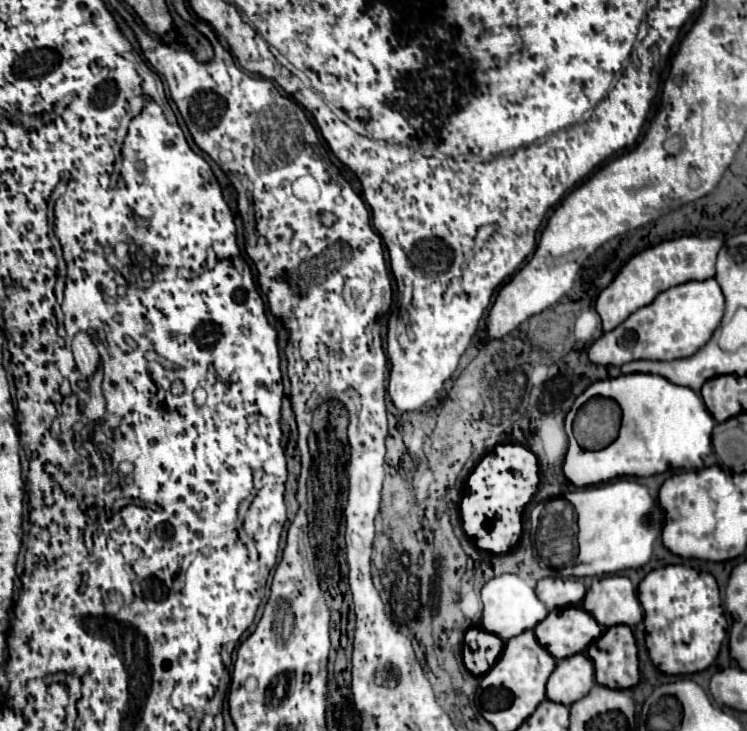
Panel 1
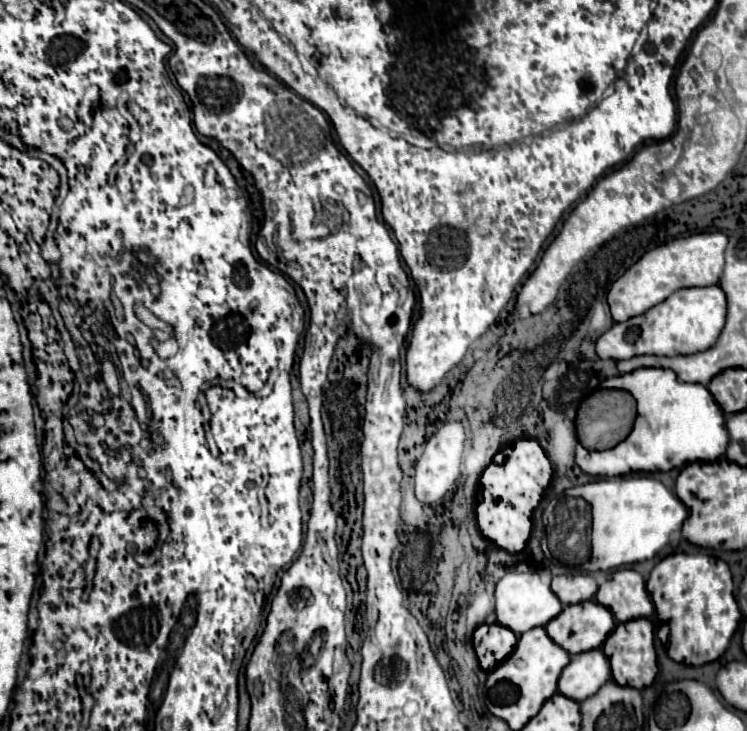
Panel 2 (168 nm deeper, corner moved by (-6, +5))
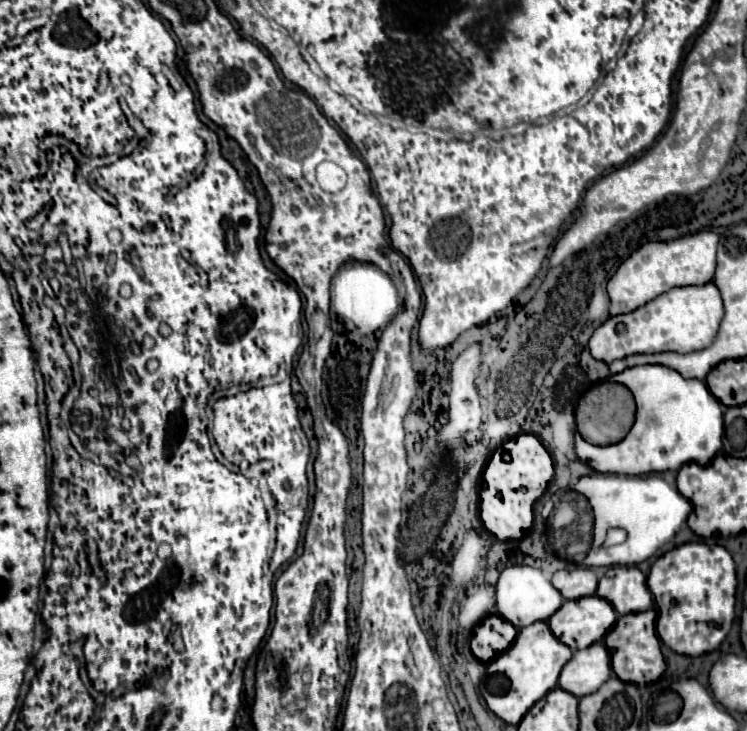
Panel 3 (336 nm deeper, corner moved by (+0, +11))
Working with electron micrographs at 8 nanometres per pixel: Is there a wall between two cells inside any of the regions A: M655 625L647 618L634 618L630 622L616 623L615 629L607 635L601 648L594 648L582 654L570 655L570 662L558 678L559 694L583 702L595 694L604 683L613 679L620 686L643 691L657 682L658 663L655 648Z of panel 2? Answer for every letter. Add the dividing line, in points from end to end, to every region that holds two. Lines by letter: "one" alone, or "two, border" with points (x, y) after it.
A: two, border (602, 648), (609, 664), (612, 678)

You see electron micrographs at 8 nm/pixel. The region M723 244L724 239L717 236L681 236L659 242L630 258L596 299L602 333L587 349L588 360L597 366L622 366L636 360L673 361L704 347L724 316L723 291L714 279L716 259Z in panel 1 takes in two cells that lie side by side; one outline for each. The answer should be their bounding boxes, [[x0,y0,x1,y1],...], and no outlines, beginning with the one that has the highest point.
[[595,236,724,332],[587,278,724,366]]

